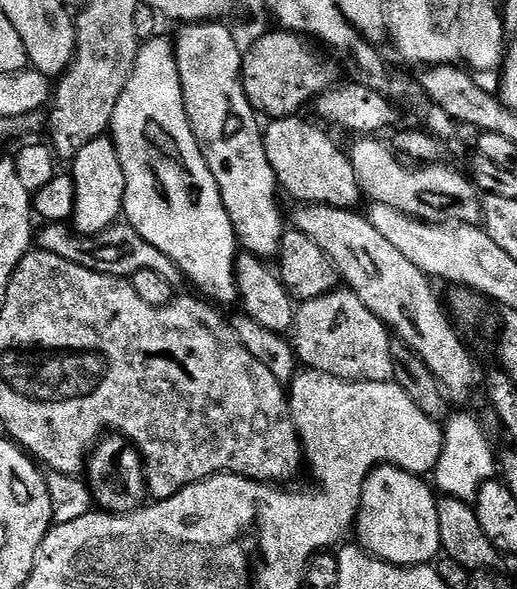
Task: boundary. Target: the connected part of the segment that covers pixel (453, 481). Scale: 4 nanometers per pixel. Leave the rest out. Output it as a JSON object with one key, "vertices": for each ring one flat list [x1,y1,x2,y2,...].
{"vertices":[[456,410,446,421,443,432,443,449,439,464,433,472,433,483,449,499,473,501,481,489,497,475,497,451,483,428,483,423,467,411]]}

